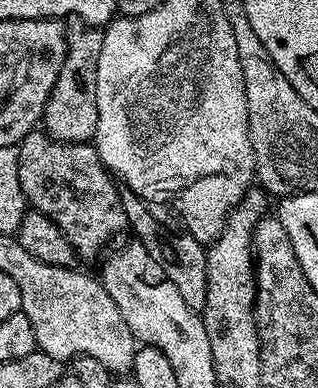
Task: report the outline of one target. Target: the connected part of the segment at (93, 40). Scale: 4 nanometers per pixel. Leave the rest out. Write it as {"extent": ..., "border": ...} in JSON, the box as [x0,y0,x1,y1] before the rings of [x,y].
{"extent":[42,18,103,143],"border":[[[73,18],[67,24],[67,51],[62,69],[46,101],[42,130],[50,139],[63,143],[87,143],[96,134],[98,101],[96,100],[96,74],[98,53],[102,53],[103,30],[89,27],[83,19]]]}

